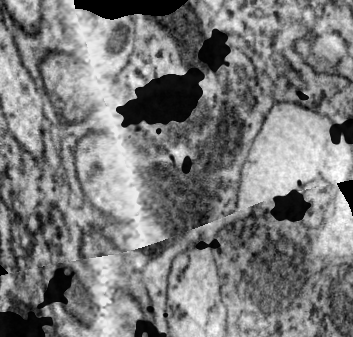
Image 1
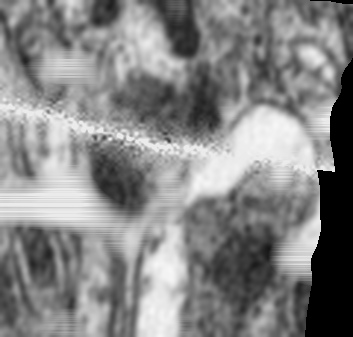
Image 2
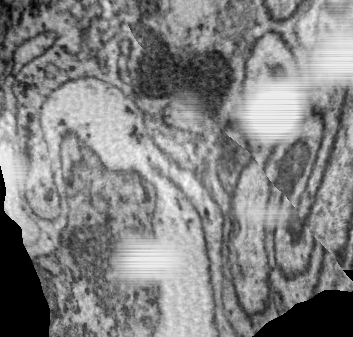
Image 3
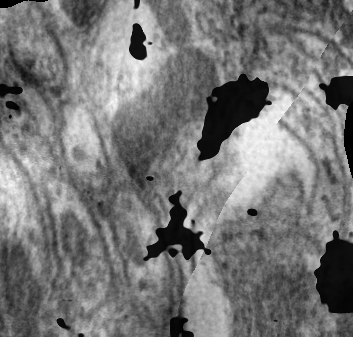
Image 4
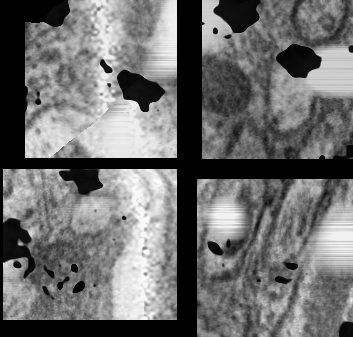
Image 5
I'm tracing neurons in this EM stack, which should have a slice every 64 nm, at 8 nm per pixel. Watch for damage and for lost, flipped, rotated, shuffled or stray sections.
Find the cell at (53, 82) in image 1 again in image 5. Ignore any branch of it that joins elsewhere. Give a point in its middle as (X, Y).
(323, 11)

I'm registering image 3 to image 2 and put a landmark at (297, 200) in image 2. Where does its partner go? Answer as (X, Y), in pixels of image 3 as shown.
(37, 189)

